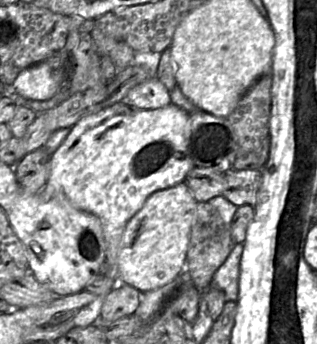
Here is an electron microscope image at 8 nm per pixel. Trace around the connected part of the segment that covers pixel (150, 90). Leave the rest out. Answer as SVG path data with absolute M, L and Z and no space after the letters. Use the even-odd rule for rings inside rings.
M151 78L131 88L119 102L140 110L159 109L170 104L170 94L156 78Z

